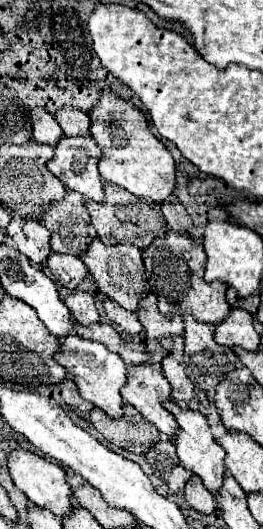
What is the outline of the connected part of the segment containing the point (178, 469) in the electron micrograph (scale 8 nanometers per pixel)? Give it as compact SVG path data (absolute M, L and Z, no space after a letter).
M159 439L145 453L145 459L151 465L153 473L157 477L161 477L173 493L181 491L185 487L185 483L189 481L189 477L191 477L191 473L177 461L175 445L171 443L171 439Z

